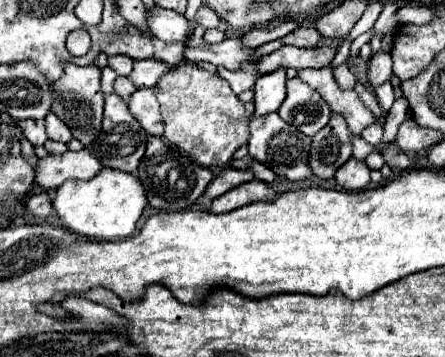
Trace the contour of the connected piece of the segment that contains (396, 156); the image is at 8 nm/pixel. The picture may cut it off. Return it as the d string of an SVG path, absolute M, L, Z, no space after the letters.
M389 147L389 149L385 151L383 159L391 165L393 173L401 173L401 171L405 171L405 169L411 165L409 155L407 155L407 153L403 153L403 151L397 151L395 147Z

